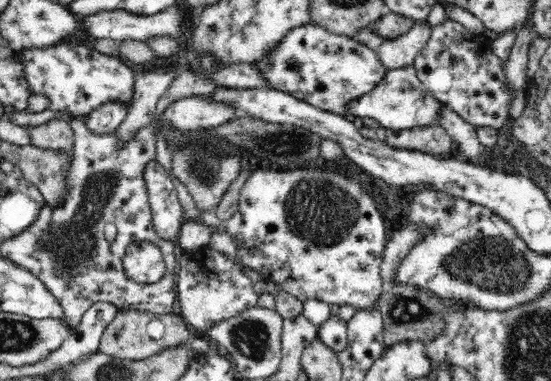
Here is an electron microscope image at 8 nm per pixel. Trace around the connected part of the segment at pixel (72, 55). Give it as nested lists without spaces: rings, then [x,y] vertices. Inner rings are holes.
[[[53,45],[47,49],[25,50],[22,54],[26,80],[32,93],[49,97],[50,108],[61,113],[86,118],[88,113],[109,99],[120,99],[125,106],[131,103],[136,69],[120,57],[109,57],[83,45]]]

